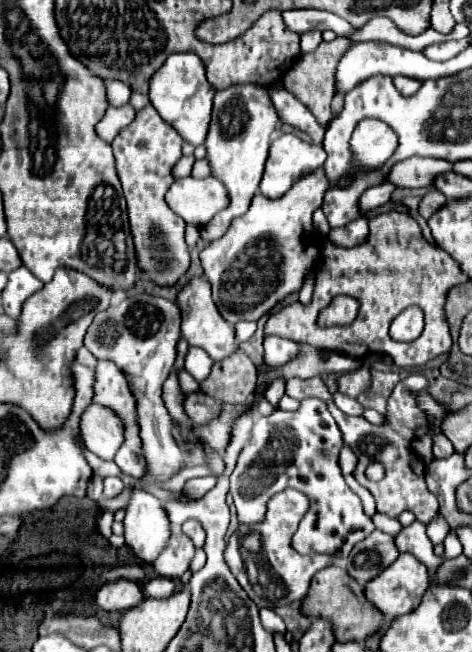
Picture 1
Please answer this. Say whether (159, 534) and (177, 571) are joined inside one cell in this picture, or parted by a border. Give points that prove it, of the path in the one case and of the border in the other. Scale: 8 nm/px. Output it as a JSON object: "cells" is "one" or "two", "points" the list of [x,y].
{"cells":"two","points":[[151,567],[158,559],[158,556],[161,556],[162,550],[169,544],[175,529]]}

